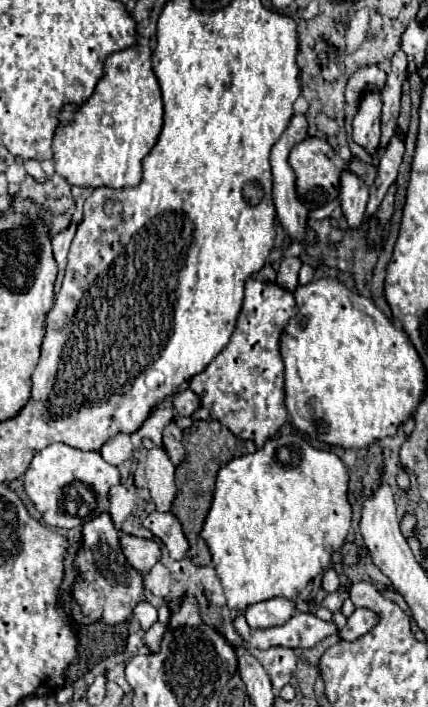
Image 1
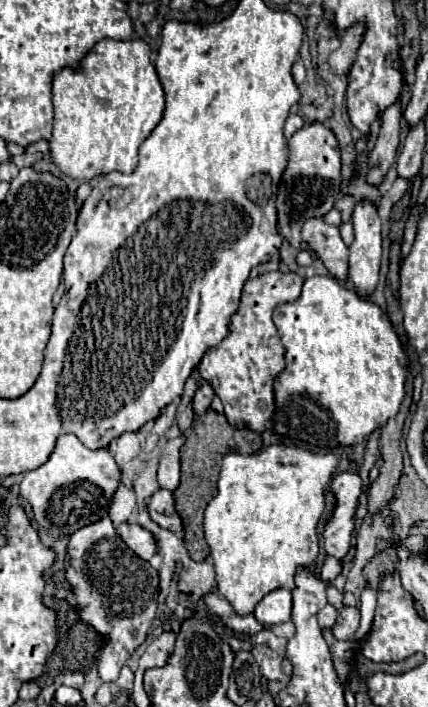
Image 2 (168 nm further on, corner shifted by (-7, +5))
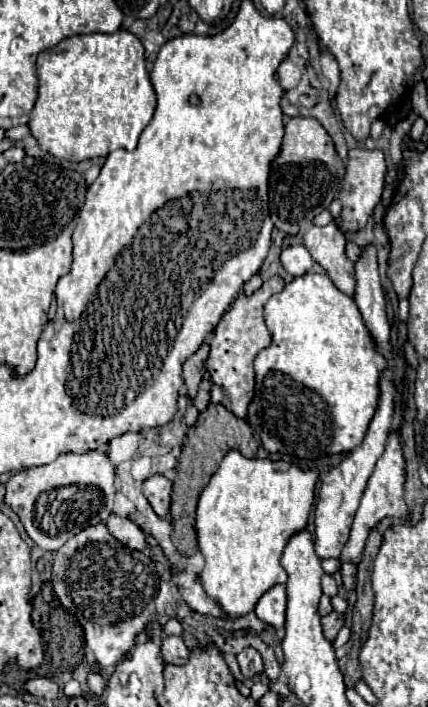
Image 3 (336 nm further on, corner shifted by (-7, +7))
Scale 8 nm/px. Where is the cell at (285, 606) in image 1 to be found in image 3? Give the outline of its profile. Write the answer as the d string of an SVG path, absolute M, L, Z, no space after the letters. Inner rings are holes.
M274 585L270 591L266 591L260 601L256 603L256 615L260 621L266 621L268 625L282 629L284 617L286 617L286 589L284 585Z

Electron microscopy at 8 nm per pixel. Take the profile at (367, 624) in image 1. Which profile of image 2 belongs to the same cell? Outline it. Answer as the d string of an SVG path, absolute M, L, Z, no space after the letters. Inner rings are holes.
M344 607L332 627L332 633L340 641L354 641L354 633L360 625L360 609L358 607Z

